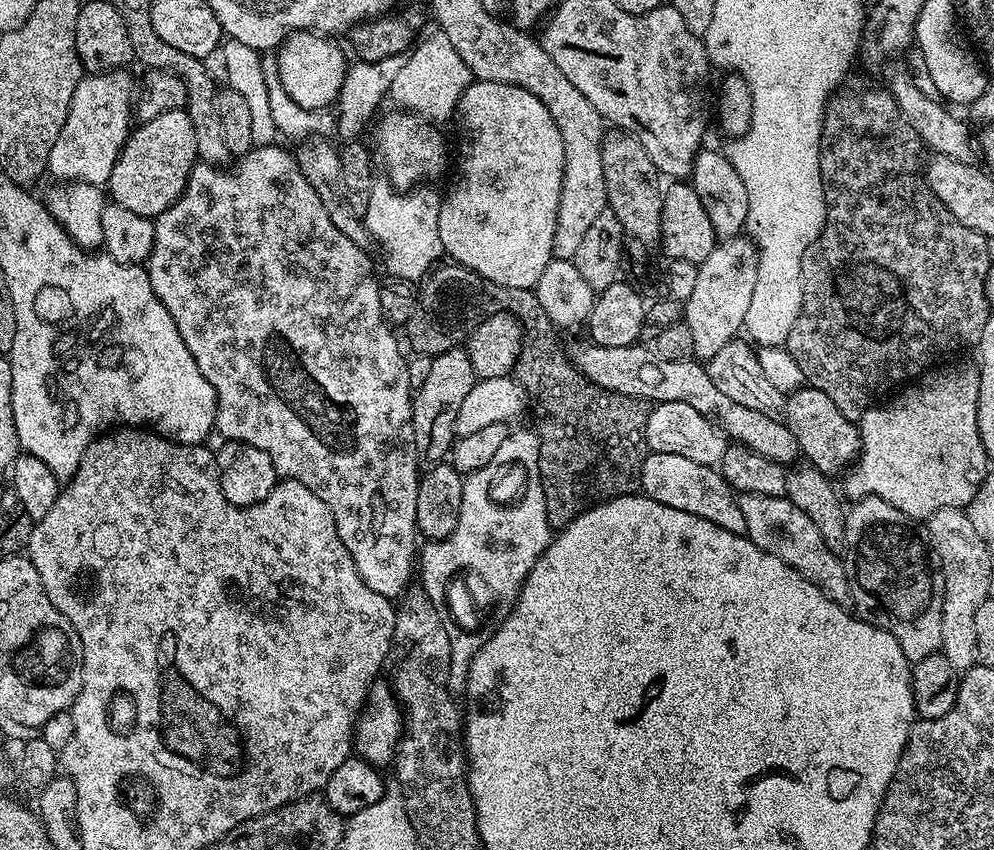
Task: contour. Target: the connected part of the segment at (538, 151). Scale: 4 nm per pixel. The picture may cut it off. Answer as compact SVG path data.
M473 79L471 86L464 91L462 98L456 104L455 115L460 115L460 157L456 164L460 167L460 177L452 184L452 189L443 193L438 214L438 238L442 238L445 253L456 264L477 272L482 278L489 279L502 287L520 287L535 289L538 278L542 278L542 270L554 259L552 247L554 246L554 230L558 222L558 206L562 194L562 178L564 177L564 143L562 134L550 118L550 110L530 94L530 90L522 90L516 84L506 82L490 82L489 80Z

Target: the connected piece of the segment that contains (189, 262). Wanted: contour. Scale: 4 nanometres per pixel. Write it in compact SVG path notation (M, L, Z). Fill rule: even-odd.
M261 144L253 147L251 152L247 152L235 161L236 168L203 162L194 165L190 178L184 187L184 192L161 216L155 217L154 246L146 261L146 271L150 278L150 286L154 286L154 294L162 302L162 306L166 306L166 310L170 310L170 318L174 318L174 326L178 326L178 334L182 334L182 342L186 342L186 350L190 350L190 354L194 354L194 362L198 362L198 370L202 370L202 378L206 378L206 382L210 382L210 386L214 386L214 394L216 395L215 429L221 432L227 441L237 440L243 444L253 444L258 446L258 450L270 454L277 477L302 482L310 490L314 490L314 494L318 494L318 498L322 498L322 502L326 502L326 506L330 506L330 514L334 518L338 538L342 542L342 546L346 546L350 558L354 558L354 566L358 566L358 574L362 578L362 582L366 582L366 586L370 586L370 590L374 590L374 594L382 594L386 599L395 601L403 596L413 583L414 569L418 564L416 507L418 506L418 486L420 485L422 472L421 469L416 469L418 457L416 443L414 442L414 426L412 425L412 397L414 391L407 382L408 360L406 356L400 353L400 344L396 341L395 334L392 333L395 331L382 315L382 306L380 305L381 281L376 280L376 272L372 269L372 260L368 257L369 253L365 249L354 246L354 242L350 242L350 238L344 237L334 226L334 222L330 222L330 214L326 214L326 206L322 206L322 198L318 198L318 194L314 194L314 186L310 186L310 182L306 182L306 174L302 174L300 163L297 162L295 155L291 151L288 153L286 149L280 147L276 144Z

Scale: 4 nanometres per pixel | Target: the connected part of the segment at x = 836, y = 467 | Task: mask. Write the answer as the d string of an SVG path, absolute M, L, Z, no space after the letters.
M805 386L791 393L785 399L782 416L797 439L799 455L804 460L808 459L805 461L819 472L840 472L848 463L851 465L859 457L860 430L857 421L842 414L836 403L831 398L826 398L826 394L822 394L822 390Z

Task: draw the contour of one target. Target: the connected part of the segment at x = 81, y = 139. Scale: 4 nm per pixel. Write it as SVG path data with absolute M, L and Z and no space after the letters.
M127 71L101 72L88 74L80 79L74 90L74 98L70 98L70 110L66 114L66 122L62 126L62 134L50 150L47 175L53 176L56 182L75 182L78 184L107 185L110 170L114 170L114 162L128 141L130 129L134 124L134 88Z

